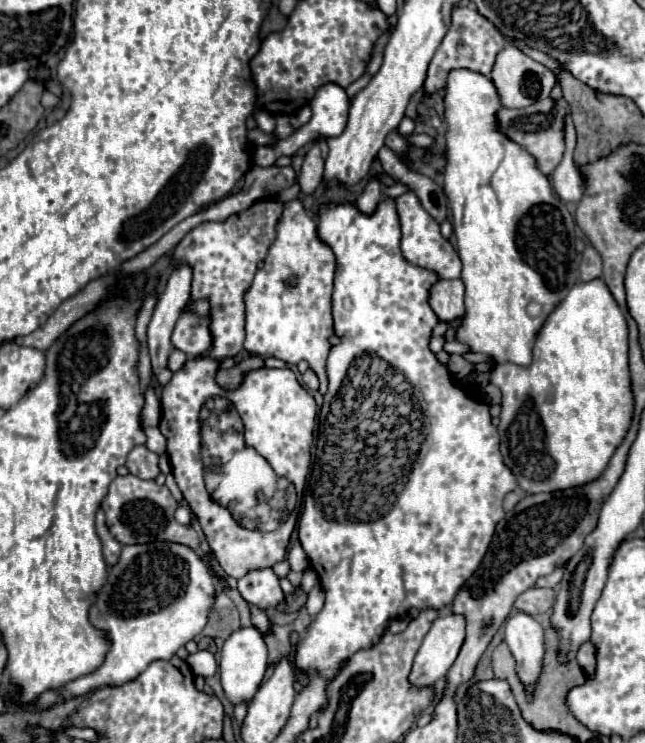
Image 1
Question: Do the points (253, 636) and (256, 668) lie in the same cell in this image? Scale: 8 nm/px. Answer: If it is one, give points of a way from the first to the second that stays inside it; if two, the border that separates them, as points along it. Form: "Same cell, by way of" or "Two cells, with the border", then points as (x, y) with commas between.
Same cell, by way of (260, 652)

